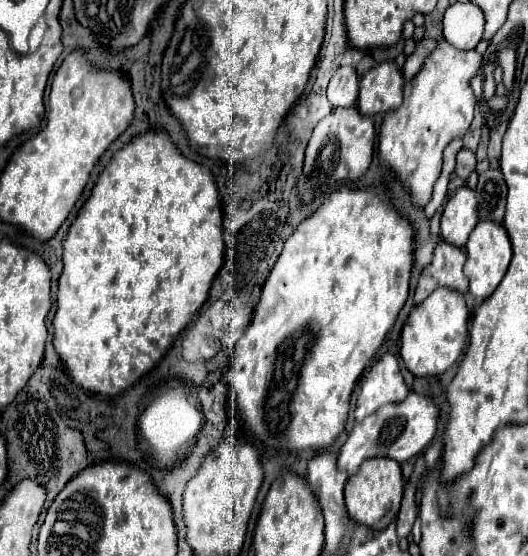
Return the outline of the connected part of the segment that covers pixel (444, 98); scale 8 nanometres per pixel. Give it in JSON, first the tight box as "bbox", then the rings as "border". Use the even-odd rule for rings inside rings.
{"bbox":[379,36,483,208],"border":[[[439,36],[437,48],[425,58],[423,68],[413,80],[405,82],[401,106],[383,116],[379,130],[381,164],[399,174],[411,194],[411,202],[419,208],[425,208],[431,200],[433,186],[441,176],[445,148],[469,130],[477,102],[471,90],[471,78],[477,74],[481,60],[483,56],[475,50],[455,50]]]}

